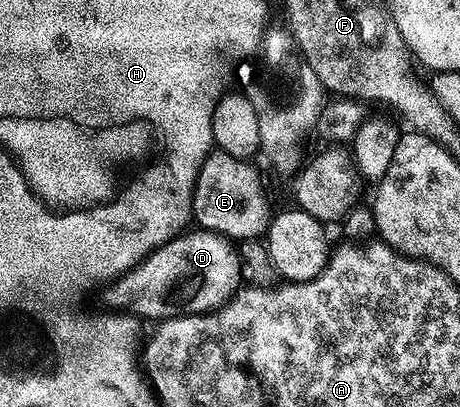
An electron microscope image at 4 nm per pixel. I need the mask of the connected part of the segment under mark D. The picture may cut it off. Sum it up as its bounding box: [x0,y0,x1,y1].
[104,231,244,323]

